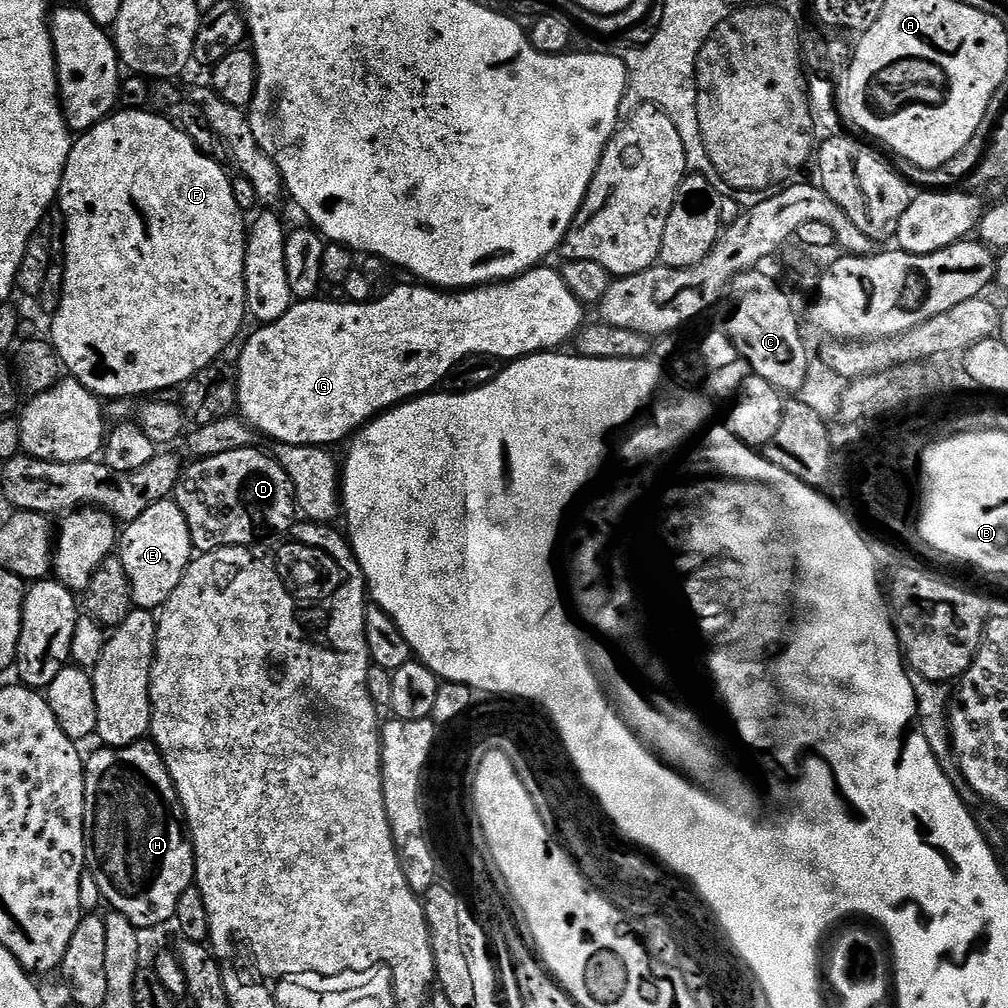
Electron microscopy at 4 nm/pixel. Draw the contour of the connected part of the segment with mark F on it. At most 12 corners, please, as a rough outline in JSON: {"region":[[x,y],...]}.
{"region":[[116,110],[62,174],[50,343],[164,394],[246,321],[231,175]]}

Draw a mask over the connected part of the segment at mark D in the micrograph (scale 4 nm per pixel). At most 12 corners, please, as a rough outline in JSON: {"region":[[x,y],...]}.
{"region":[[253,446],[181,471],[197,553],[291,533],[292,483]]}

